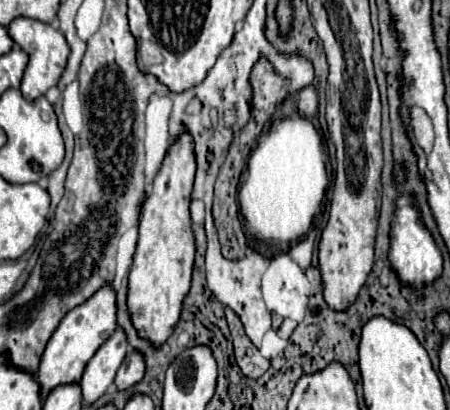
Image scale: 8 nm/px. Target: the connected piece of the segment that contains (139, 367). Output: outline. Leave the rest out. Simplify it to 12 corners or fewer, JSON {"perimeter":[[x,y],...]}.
{"perimeter":[[133,349],[121,363],[115,387],[133,387],[143,379],[143,353]]}

